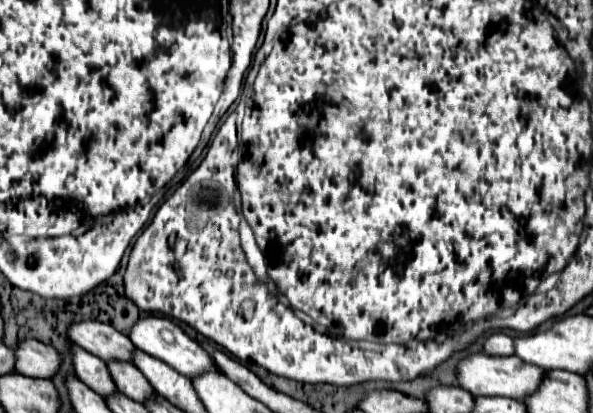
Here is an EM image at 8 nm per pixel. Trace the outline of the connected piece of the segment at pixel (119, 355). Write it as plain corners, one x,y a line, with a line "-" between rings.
100,321
70,323
68,339
88,349
90,353
96,353
96,357
104,361
108,361
108,357
128,361
128,349
134,349
132,341
128,341
126,335
118,333
112,325

